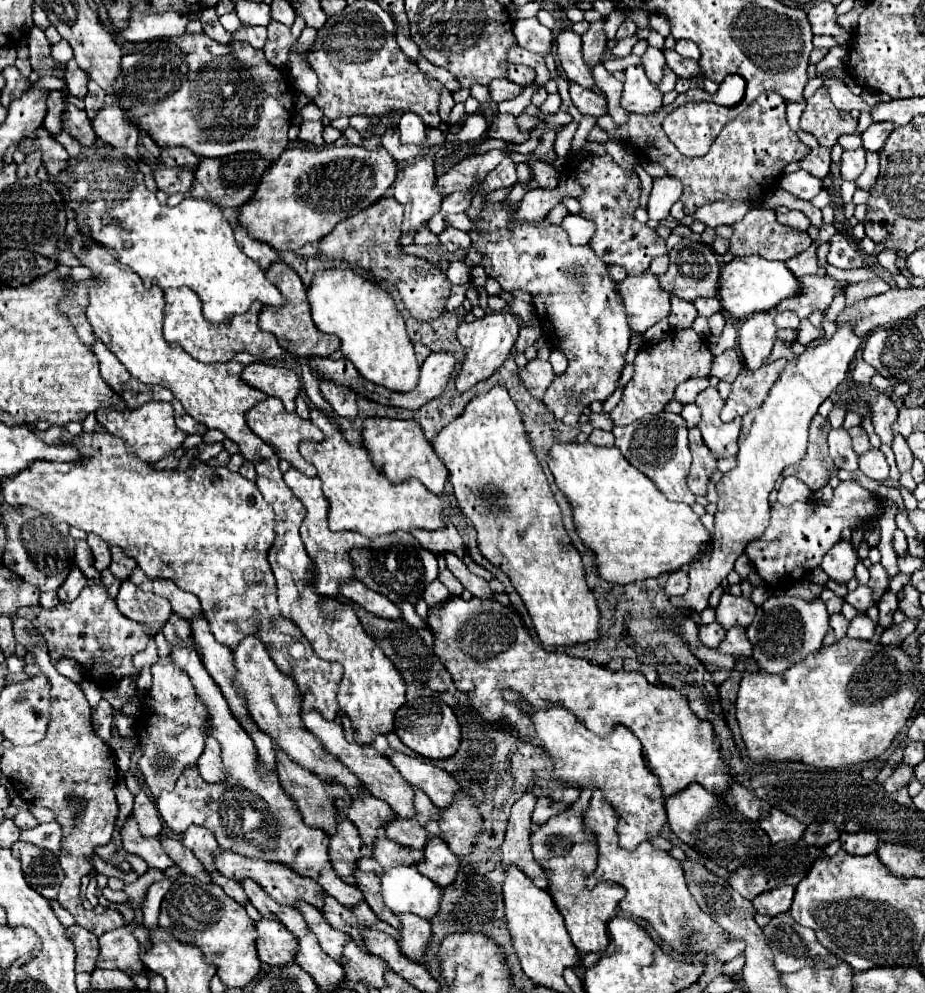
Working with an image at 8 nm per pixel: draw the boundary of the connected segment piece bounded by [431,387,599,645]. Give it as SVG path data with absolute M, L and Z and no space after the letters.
M493 387L491 391L473 397L463 415L451 421L431 443L439 459L449 469L449 481L455 487L457 505L461 507L463 515L471 519L477 531L479 551L511 579L533 619L541 643L575 645L593 641L593 637L597 637L599 609L585 583L581 555L571 545L571 539L563 529L561 509L555 503L545 473L529 445L529 439L525 437L521 413L511 401L507 389Z

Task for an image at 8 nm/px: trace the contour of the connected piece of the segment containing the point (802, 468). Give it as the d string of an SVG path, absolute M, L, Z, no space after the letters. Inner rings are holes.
M815 415L809 427L809 455L805 455L797 465L785 469L785 475L797 475L811 491L827 485L827 471L833 467L833 459L827 451L827 435L831 425L821 415Z

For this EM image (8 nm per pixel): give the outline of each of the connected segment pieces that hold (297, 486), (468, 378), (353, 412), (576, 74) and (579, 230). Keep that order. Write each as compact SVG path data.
M289 469L285 475L285 483L287 487L293 491L293 495L305 505L307 509L307 517L303 519L303 525L301 525L301 539L307 547L307 553L313 561L313 583L315 583L315 589L319 591L319 595L337 595L339 593L339 585L353 577L353 563L349 561L349 549L353 549L355 545L361 547L361 545L367 545L369 539L363 537L361 533L357 531L341 531L341 533L333 533L329 531L327 527L327 501L325 501L325 495L321 491L321 479L319 477L307 477L303 475L301 471L297 469Z
M489 313L483 319L477 319L473 323L463 321L457 329L457 339L465 349L465 359L461 361L461 371L455 377L457 393L465 393L475 383L491 377L493 371L497 371L503 365L503 361L507 359L507 355L511 353L511 349L517 341L517 333L519 333L519 325L509 313Z
M321 381L319 383L323 399L333 407L333 411L339 417L345 419L355 419L357 417L357 395L351 389L341 389L339 385L333 385L331 381Z
M563 29L557 33L555 43L557 43L557 57L561 61L565 77L569 81L579 83L581 87L591 87L591 89L599 91L593 81L591 71L587 69L587 65L581 57L581 35L573 33L571 29Z
M567 215L561 225L569 233L569 241L573 245L589 245L595 231L595 223L587 221L581 215Z

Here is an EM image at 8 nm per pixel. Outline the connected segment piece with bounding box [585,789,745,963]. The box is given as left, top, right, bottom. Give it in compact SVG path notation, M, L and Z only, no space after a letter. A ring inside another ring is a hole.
M593 789L591 805L585 815L585 825L595 831L599 845L599 865L593 875L601 881L613 881L625 887L627 895L619 903L619 907L631 915L639 915L641 919L649 921L661 935L661 939L673 947L673 955L677 959L709 961L709 957L715 957L727 963L743 953L745 941L725 933L713 921L713 917L699 909L697 901L687 889L681 863L649 843L639 845L635 851L621 849L617 843L617 821L617 811L603 799L603 793L599 789Z

